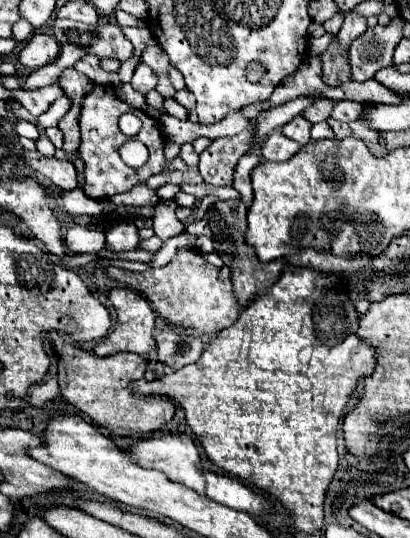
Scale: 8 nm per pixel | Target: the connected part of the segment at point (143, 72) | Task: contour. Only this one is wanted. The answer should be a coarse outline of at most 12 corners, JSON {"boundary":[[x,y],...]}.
{"boundary":[[139,63],[131,85],[149,93],[157,85],[157,75],[149,65]]}

